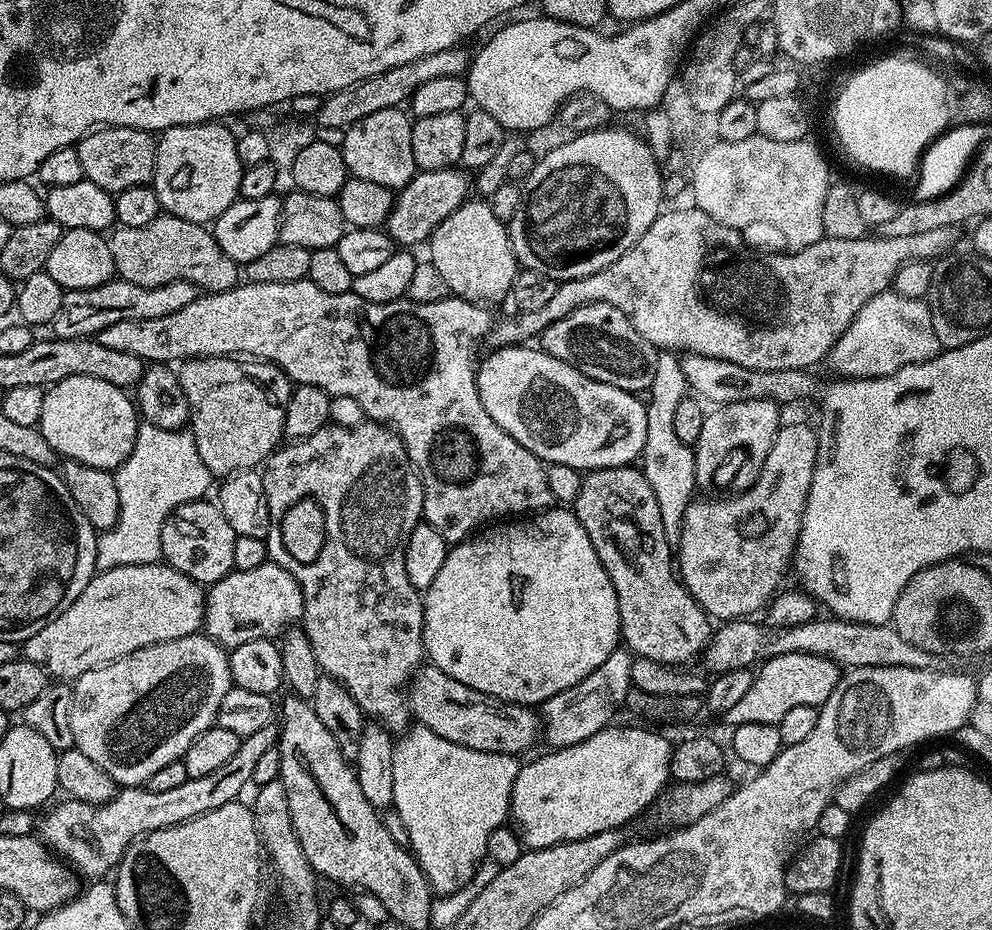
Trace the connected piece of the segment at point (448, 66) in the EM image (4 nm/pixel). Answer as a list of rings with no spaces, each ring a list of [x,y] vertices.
[[[464,46],[438,50],[438,54],[426,54],[414,62],[406,62],[406,66],[394,66],[382,74],[374,74],[365,80],[354,82],[354,86],[346,86],[337,92],[330,92],[320,101],[320,108],[314,117],[324,128],[337,128],[343,130],[367,118],[369,114],[375,114],[377,110],[398,108],[407,105],[412,99],[414,90],[425,82],[431,82],[434,78],[450,78],[451,76],[464,76],[468,71],[470,52]]]

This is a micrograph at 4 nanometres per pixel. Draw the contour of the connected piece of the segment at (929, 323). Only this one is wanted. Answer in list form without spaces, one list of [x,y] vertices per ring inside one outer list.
[[[889,290],[870,298],[870,302],[858,310],[854,322],[846,326],[842,338],[838,338],[832,348],[830,361],[837,377],[861,380],[889,376],[894,370],[902,370],[902,366],[926,362],[940,351],[927,299],[906,298]]]

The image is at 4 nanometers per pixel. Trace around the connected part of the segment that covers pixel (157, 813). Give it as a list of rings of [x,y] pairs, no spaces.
[[[269,726],[258,730],[258,734],[243,737],[237,752],[230,762],[203,778],[188,778],[182,786],[171,790],[150,790],[147,786],[124,786],[117,791],[114,798],[105,804],[78,802],[67,798],[61,799],[57,808],[47,809],[48,817],[39,821],[38,836],[55,855],[63,858],[81,877],[104,878],[119,864],[124,851],[138,838],[154,830],[178,826],[198,818],[218,806],[226,806],[237,799],[244,787],[252,784],[254,765],[262,753],[277,747],[278,732]]]

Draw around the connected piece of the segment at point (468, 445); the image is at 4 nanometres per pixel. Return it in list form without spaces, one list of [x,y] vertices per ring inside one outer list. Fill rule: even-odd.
[[[310,279],[298,282],[270,282],[269,284],[237,283],[235,288],[225,292],[209,292],[197,295],[190,306],[182,306],[182,310],[174,310],[174,314],[166,314],[163,318],[125,318],[122,322],[114,322],[114,326],[106,326],[106,330],[97,332],[95,339],[102,342],[109,350],[122,350],[125,354],[134,354],[139,360],[168,364],[169,362],[183,362],[198,356],[234,356],[237,358],[251,358],[265,360],[267,364],[277,364],[288,375],[293,385],[305,384],[306,386],[318,386],[329,396],[345,396],[354,398],[358,406],[362,406],[365,417],[369,421],[383,424],[385,428],[392,429],[408,452],[408,460],[420,475],[420,481],[424,487],[424,515],[423,523],[434,526],[438,534],[450,546],[459,544],[461,540],[467,540],[477,530],[499,521],[501,518],[512,518],[517,514],[535,514],[541,510],[553,507],[554,501],[550,492],[550,482],[546,482],[547,467],[543,460],[538,459],[526,446],[514,442],[490,414],[486,414],[486,406],[482,406],[482,398],[478,394],[476,385],[476,369],[478,367],[478,355],[476,347],[492,331],[494,316],[487,312],[485,305],[480,302],[463,300],[460,296],[448,295],[442,302],[414,302],[407,298],[375,304],[366,302],[366,298],[358,298],[352,292],[346,294],[326,294],[326,290],[318,290]]]

